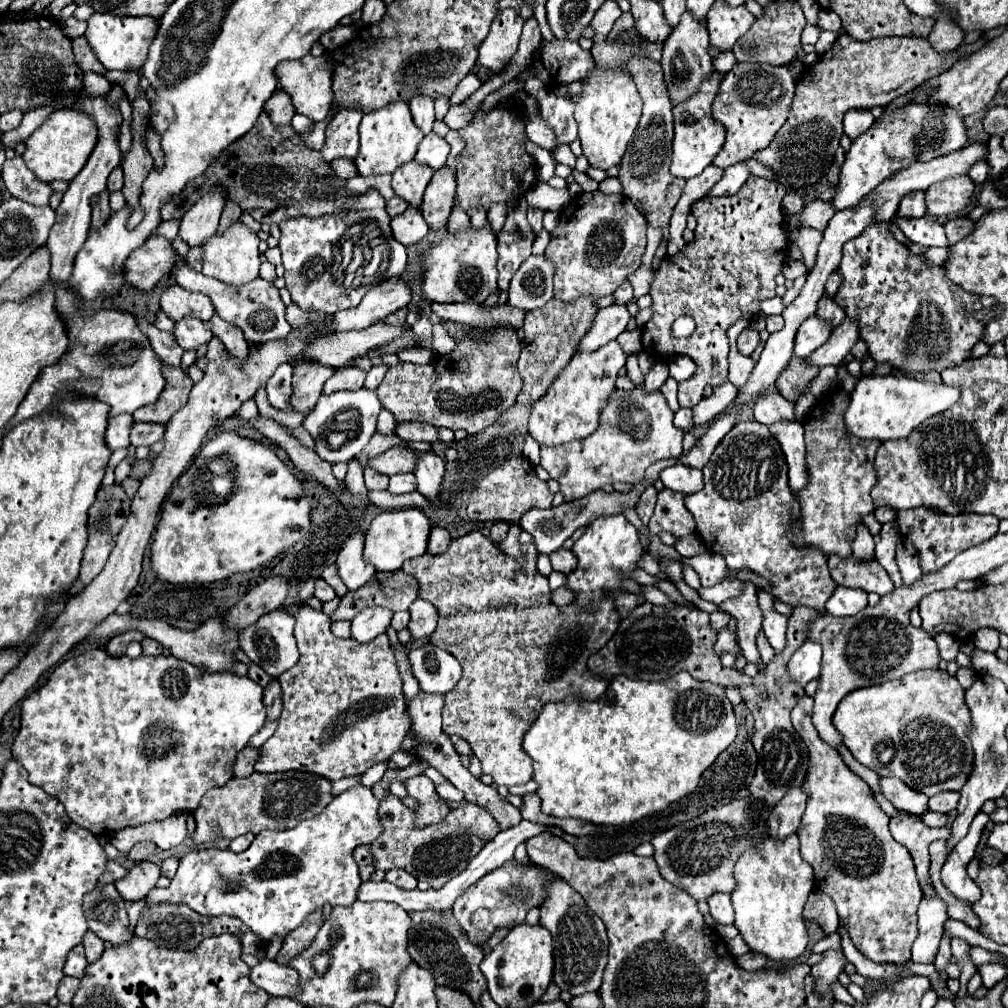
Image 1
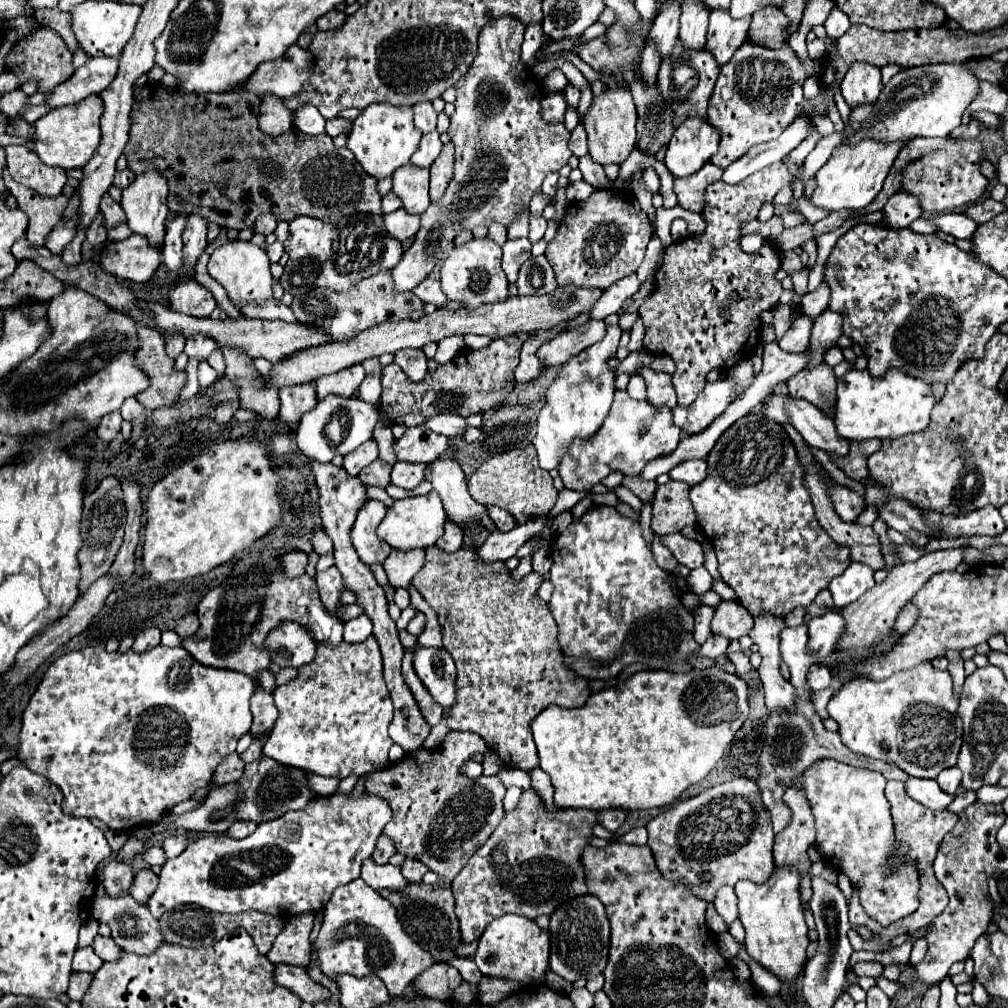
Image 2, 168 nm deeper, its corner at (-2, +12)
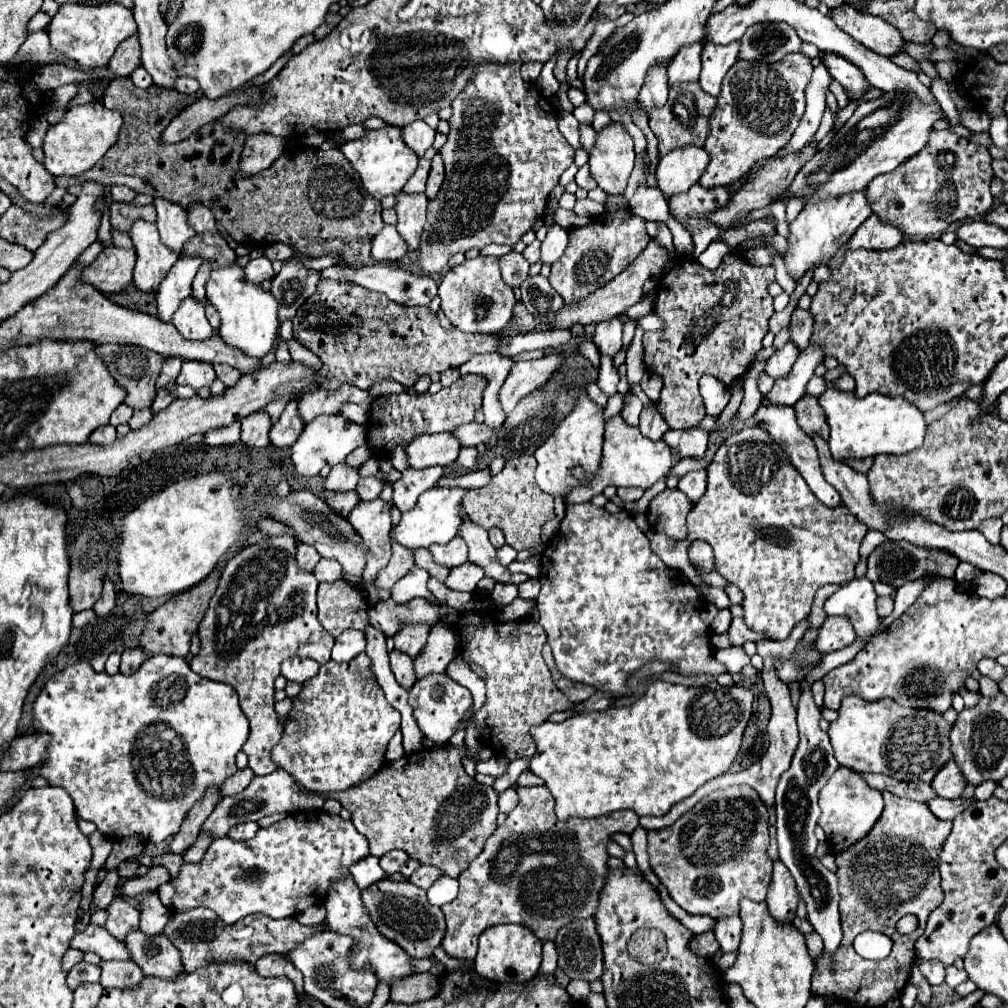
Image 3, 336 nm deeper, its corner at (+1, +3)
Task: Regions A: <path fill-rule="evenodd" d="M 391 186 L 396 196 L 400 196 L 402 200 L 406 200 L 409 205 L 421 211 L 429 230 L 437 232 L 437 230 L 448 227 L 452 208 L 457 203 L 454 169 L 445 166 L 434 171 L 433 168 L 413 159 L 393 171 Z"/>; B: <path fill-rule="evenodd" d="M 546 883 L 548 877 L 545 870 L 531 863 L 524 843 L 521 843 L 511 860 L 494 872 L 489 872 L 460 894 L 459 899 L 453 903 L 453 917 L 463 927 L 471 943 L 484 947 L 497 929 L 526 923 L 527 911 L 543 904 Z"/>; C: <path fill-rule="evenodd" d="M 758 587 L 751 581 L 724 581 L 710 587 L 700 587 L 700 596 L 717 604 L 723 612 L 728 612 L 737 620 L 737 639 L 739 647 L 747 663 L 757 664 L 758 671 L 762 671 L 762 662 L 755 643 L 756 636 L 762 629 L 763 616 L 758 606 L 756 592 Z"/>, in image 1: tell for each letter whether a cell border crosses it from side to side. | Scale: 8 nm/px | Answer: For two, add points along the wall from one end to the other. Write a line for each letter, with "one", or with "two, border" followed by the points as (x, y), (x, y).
A: two, border (434, 171), (424, 189), (418, 208)
B: two, border (511, 859), (526, 868), (534, 865)
C: two, border (744, 582), (739, 594), (717, 604)

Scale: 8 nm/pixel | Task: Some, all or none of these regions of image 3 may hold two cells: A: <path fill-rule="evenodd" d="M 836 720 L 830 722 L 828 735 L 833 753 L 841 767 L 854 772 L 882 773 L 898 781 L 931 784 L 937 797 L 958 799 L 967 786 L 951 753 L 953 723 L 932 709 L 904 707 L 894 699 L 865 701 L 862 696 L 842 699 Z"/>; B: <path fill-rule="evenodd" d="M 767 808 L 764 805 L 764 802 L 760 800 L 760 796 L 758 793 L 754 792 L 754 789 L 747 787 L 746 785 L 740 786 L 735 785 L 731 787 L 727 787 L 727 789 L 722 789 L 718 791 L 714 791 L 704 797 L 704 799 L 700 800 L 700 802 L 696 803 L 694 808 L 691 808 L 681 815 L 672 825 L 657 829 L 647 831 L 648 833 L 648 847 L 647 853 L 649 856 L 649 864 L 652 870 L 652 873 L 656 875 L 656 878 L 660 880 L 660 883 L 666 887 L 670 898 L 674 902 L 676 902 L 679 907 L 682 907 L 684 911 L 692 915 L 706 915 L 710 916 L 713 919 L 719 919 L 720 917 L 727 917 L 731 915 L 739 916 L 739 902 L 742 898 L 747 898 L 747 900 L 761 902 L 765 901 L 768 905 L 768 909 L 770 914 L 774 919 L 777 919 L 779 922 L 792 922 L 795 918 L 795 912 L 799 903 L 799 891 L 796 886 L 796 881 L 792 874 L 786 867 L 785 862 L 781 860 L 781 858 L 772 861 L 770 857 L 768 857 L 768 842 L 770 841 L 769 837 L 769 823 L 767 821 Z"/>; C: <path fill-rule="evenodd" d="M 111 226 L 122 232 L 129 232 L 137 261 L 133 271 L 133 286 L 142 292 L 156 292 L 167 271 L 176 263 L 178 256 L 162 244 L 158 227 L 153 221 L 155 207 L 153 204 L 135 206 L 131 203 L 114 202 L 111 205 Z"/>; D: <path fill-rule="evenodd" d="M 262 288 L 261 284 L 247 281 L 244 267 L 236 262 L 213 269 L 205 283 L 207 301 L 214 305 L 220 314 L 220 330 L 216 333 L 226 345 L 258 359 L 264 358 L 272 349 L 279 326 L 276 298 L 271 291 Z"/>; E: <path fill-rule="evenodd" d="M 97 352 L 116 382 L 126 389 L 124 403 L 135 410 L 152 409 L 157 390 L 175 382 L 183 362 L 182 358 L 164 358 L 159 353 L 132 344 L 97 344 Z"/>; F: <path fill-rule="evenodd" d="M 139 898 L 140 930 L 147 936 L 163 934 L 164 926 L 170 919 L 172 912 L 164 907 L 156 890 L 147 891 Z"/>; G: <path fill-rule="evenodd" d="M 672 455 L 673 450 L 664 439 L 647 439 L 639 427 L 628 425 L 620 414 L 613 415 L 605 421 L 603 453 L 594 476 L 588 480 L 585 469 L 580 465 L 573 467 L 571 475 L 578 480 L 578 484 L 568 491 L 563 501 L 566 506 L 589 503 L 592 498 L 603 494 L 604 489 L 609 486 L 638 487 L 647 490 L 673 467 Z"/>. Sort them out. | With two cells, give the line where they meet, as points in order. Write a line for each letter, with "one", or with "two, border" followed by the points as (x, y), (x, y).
A: two, border (952, 760), (950, 759), (937, 771), (931, 780), (931, 784)
B: two, border (773, 861), (769, 881), (765, 900)
C: two, border (152, 220), (137, 218), (129, 226), (129, 231)
D: one
E: two, border (165, 358), (162, 361), (162, 366), (156, 379), (157, 389)
F: one
G: one

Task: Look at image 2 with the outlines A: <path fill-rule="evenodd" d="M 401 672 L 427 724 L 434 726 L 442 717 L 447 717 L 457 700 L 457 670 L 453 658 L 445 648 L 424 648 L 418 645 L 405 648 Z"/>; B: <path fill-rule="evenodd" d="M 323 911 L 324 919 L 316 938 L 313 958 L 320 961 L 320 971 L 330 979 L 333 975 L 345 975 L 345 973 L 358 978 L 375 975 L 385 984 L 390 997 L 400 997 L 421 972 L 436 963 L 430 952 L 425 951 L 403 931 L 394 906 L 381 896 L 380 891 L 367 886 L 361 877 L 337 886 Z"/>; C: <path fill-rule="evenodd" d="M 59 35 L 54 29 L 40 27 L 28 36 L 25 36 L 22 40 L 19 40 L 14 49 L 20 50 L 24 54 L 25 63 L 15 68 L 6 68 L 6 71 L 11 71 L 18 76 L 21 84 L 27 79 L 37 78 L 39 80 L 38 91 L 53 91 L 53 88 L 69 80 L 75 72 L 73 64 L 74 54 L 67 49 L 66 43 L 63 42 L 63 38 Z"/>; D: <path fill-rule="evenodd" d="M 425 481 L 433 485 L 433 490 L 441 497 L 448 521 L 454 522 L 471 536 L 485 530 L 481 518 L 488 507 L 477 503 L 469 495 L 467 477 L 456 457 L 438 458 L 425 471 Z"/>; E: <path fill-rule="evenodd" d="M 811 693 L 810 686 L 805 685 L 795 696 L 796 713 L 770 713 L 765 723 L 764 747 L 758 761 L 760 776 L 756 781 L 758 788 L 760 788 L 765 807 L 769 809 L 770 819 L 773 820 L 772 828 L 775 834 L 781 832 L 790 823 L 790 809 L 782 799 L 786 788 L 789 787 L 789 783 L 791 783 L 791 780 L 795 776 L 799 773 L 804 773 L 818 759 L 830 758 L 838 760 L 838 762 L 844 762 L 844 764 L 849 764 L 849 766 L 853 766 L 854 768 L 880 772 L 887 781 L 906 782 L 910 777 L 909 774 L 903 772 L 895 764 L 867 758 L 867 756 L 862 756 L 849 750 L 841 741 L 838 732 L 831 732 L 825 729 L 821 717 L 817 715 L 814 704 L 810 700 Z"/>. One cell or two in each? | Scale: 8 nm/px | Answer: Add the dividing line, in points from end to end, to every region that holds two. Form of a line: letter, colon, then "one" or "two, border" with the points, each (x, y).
A: two, border (420, 647), (413, 653), (413, 671), (441, 709), (442, 716)
B: one
C: one
D: one
E: one

